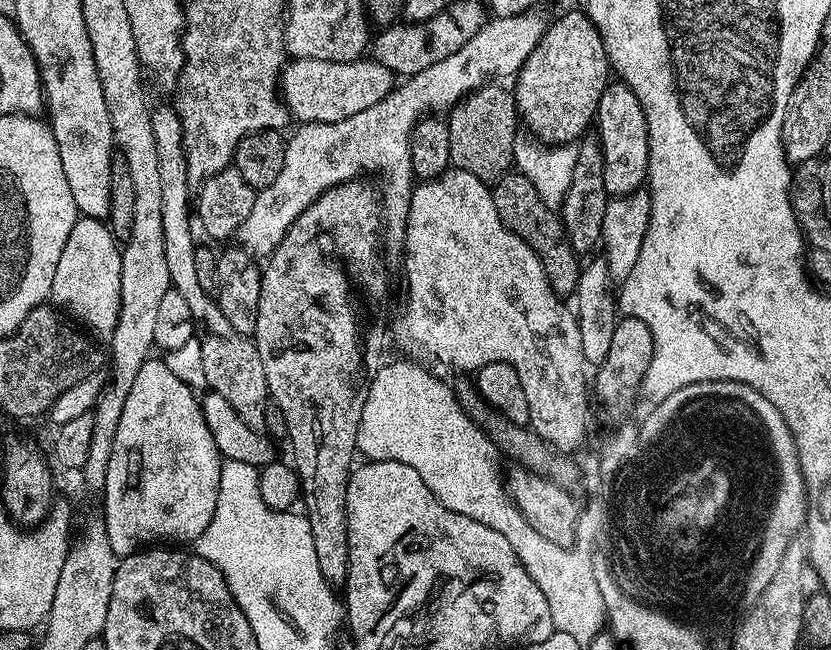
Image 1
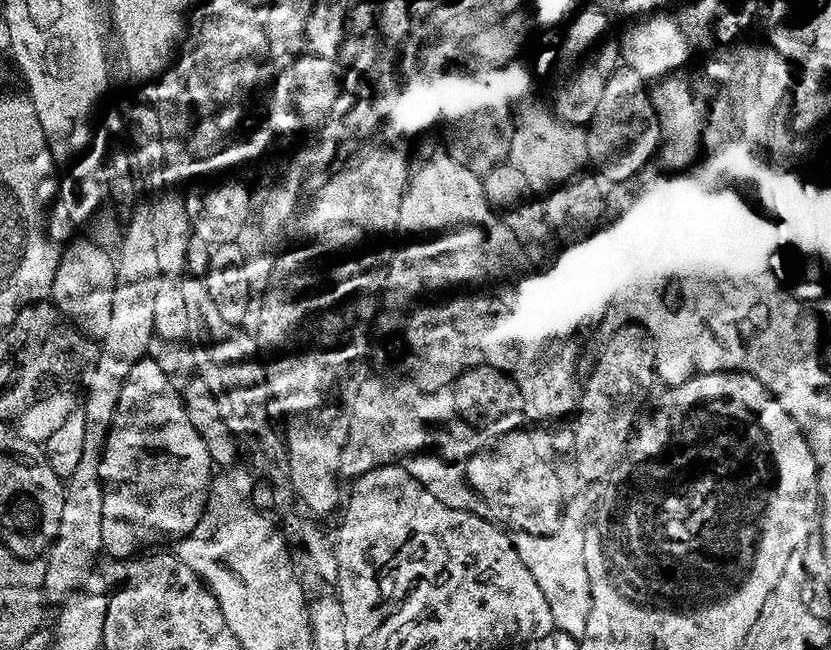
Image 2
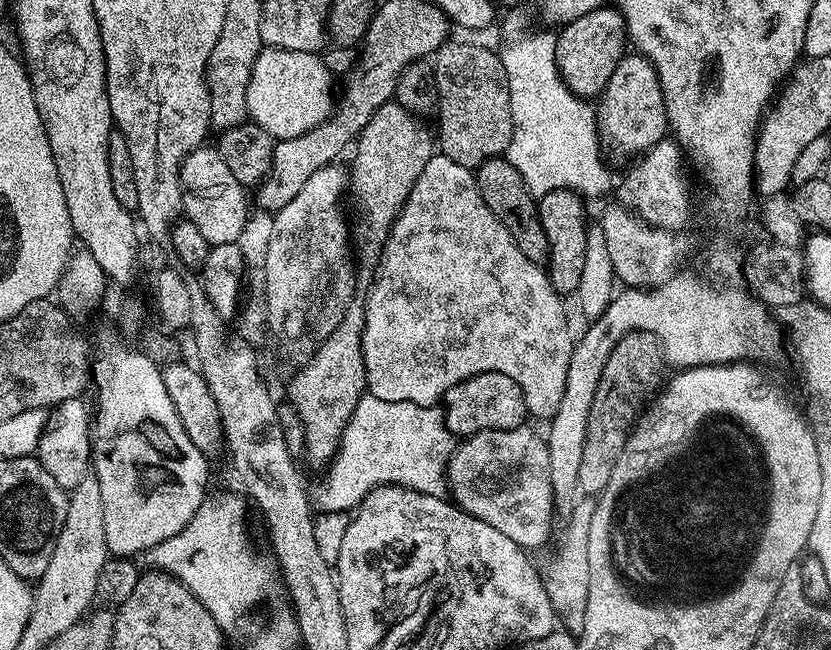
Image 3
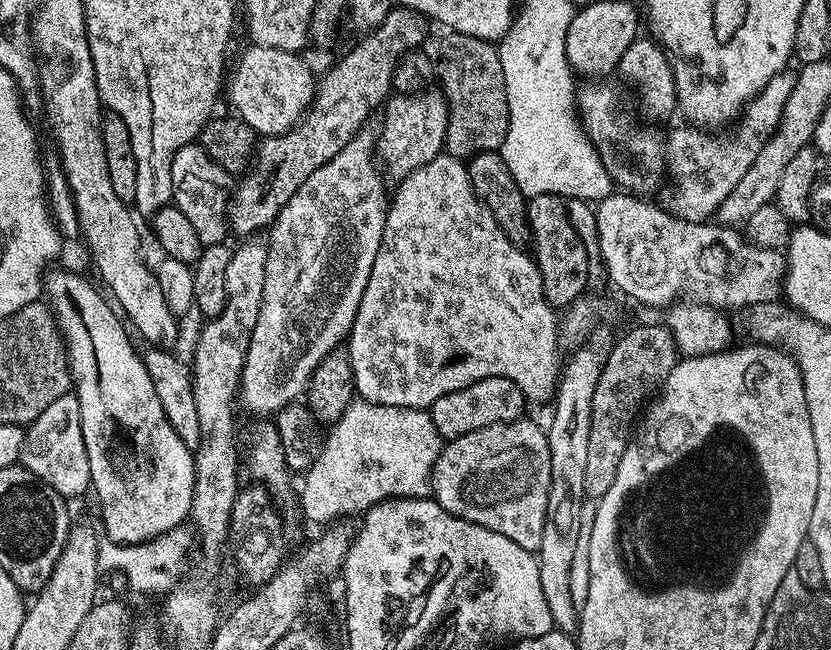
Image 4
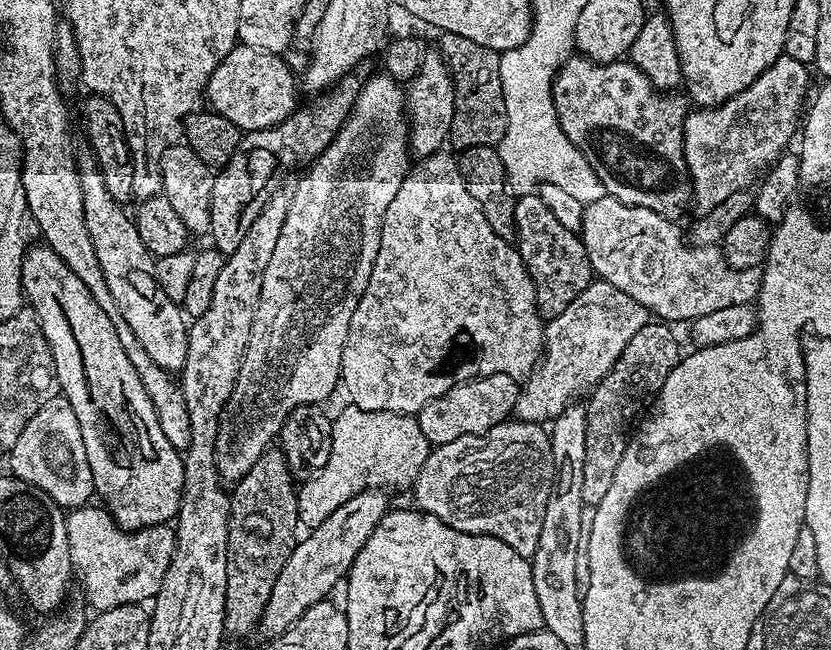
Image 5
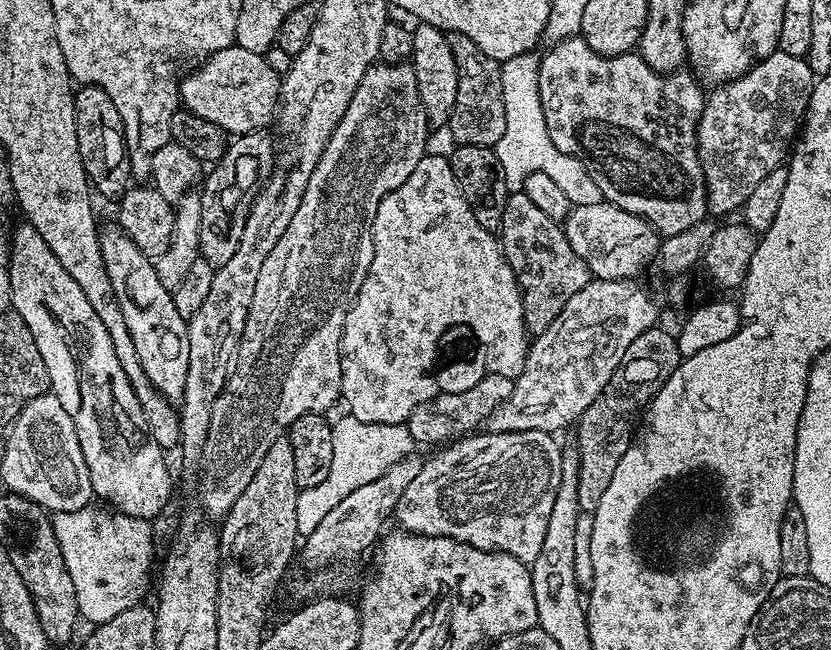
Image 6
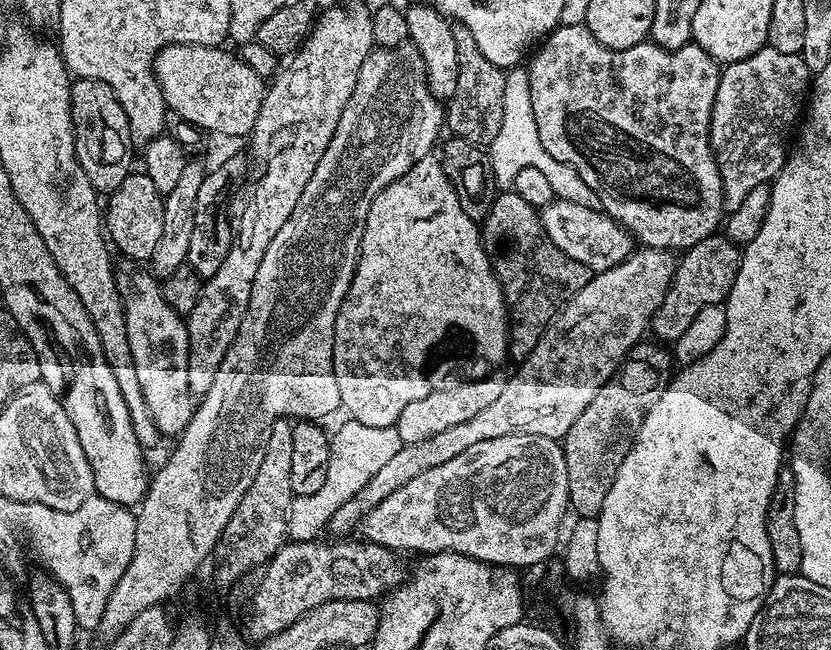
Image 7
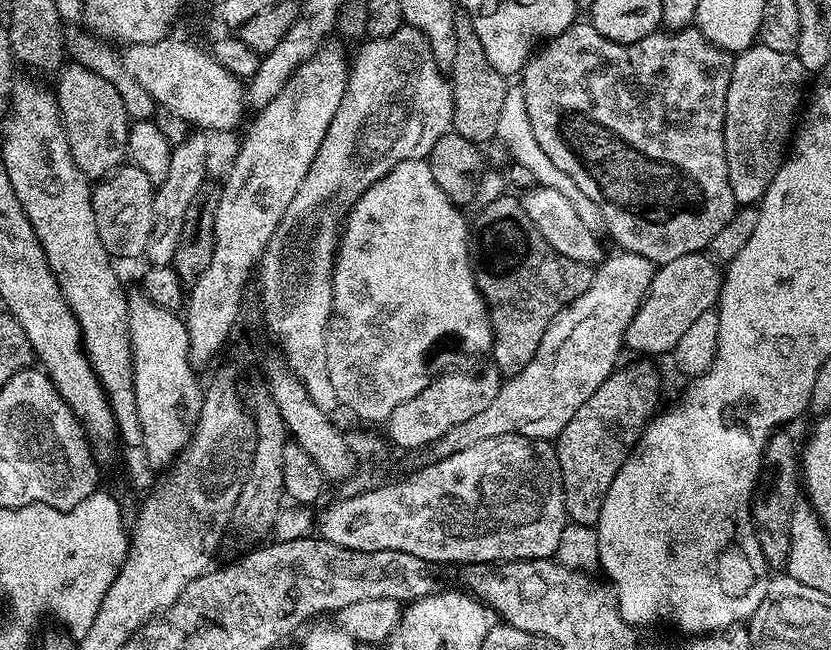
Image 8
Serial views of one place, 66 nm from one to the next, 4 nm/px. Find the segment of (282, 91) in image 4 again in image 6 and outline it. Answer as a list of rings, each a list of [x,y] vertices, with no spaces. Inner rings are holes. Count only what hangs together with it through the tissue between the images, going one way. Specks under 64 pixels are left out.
[[[232,45],[205,57],[195,68],[197,69],[179,81],[181,105],[187,111],[198,114],[200,118],[222,127],[224,132],[235,137],[261,131],[271,116],[273,119],[278,108],[281,79],[279,73],[268,65],[267,57],[263,53]]]

